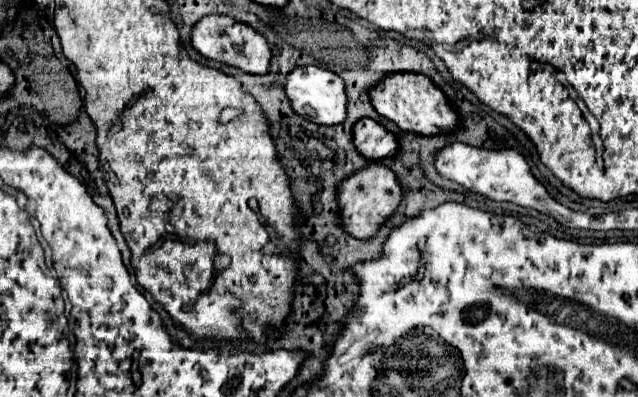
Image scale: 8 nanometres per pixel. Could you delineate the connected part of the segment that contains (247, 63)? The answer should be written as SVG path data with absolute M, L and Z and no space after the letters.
M204 16L198 20L190 32L192 48L200 52L202 56L216 60L220 64L228 64L234 68L240 68L248 74L266 74L266 68L270 64L270 48L266 44L266 38L248 28L242 22L236 22L228 16Z

